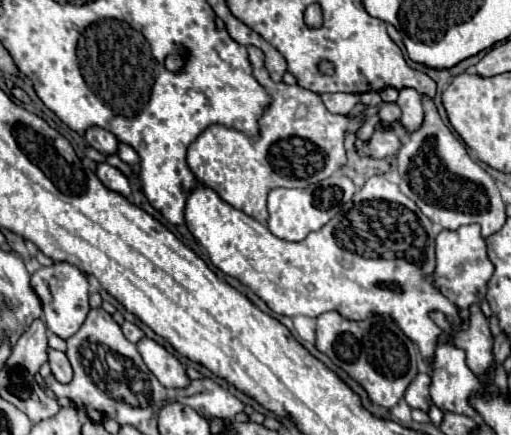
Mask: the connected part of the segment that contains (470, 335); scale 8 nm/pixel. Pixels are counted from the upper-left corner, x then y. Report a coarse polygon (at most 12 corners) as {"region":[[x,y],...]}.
{"region":[[471,307],[469,329],[453,335],[467,365],[483,379],[493,355],[489,319]]}

